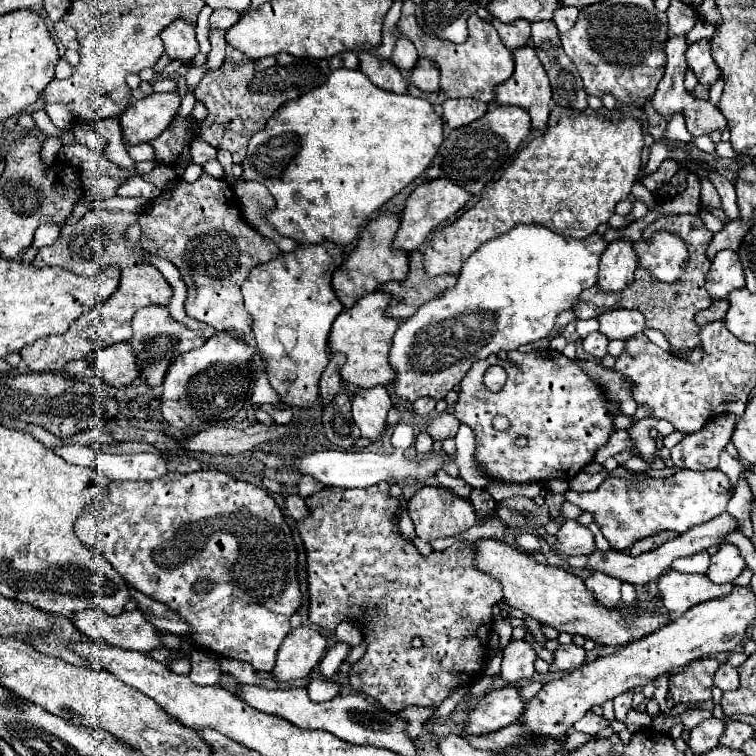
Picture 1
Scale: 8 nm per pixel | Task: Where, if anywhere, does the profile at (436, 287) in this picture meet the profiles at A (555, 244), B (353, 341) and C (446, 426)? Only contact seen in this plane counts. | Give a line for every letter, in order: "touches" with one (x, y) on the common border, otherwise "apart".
A: touches (433, 298)
B: touches (389, 304)
C: apart

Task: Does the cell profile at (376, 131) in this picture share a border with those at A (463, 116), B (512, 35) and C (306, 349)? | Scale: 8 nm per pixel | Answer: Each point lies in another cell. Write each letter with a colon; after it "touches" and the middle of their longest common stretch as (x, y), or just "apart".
A: touches (443, 123)
B: apart
C: touches (321, 243)

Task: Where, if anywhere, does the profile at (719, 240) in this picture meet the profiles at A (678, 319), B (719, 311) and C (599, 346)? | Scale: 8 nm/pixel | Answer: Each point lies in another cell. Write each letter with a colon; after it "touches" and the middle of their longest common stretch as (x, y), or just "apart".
A: touches (706, 248)
B: apart
C: apart

